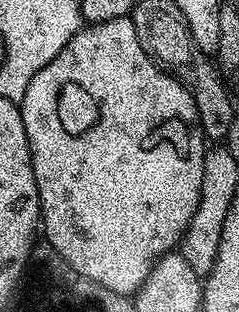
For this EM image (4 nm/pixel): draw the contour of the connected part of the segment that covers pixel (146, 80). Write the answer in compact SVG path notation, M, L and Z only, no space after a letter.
M125 17L83 26L81 31L74 34L72 41L59 46L50 55L48 65L44 65L44 69L40 69L36 77L32 77L32 85L28 85L28 93L24 93L20 110L26 136L30 142L30 156L36 177L38 200L42 206L40 227L43 232L46 230L45 242L50 243L60 257L79 275L88 277L100 286L114 290L118 294L133 296L142 288L142 283L154 264L171 254L181 244L182 235L188 229L192 221L192 213L196 213L202 196L202 178L208 143L198 123L193 95L181 79L160 69L158 64L147 55L136 37L133 18Z

